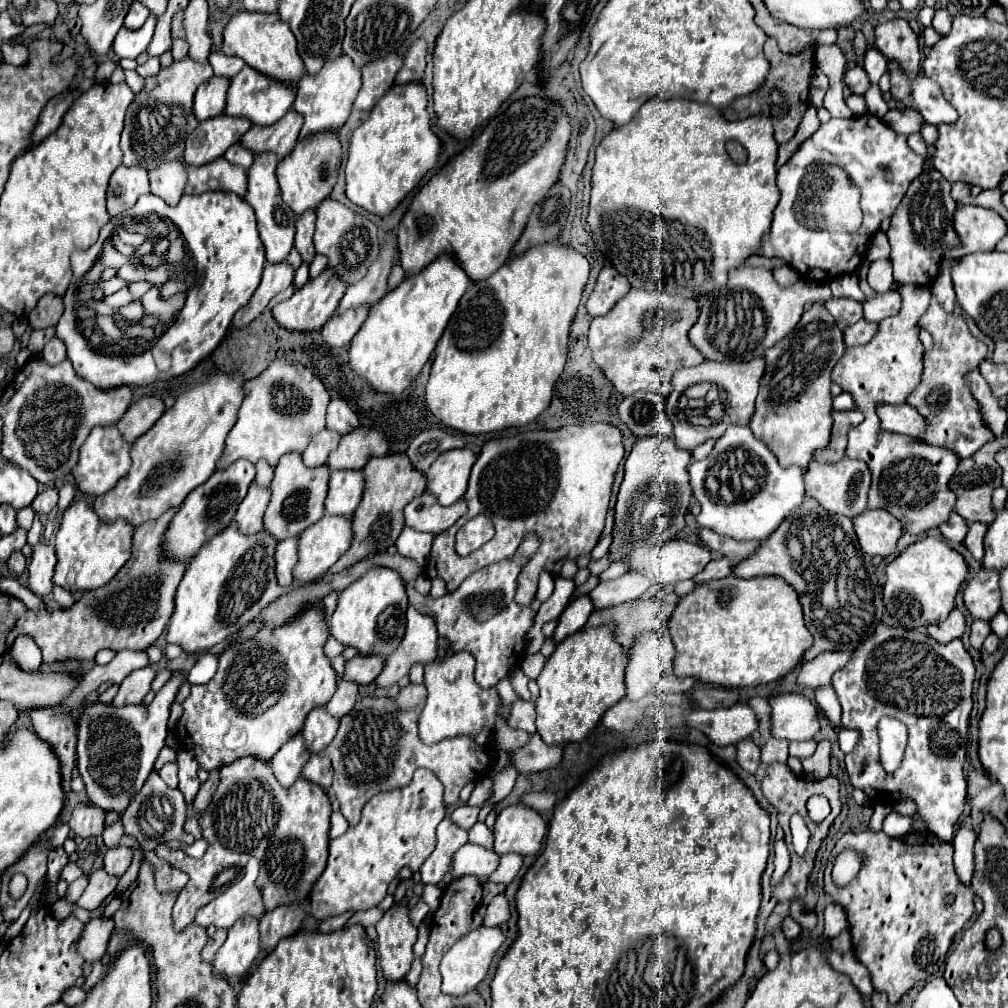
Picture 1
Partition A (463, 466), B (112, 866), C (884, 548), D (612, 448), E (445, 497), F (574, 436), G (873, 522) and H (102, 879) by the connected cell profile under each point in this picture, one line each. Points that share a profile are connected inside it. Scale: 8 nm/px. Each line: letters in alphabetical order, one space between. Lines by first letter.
A E
B
C G
D F
H

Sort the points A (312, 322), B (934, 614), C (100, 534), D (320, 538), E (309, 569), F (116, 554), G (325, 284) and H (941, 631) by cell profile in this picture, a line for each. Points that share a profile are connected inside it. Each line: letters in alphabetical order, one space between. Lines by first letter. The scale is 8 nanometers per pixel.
A G
B
C F
D E
H

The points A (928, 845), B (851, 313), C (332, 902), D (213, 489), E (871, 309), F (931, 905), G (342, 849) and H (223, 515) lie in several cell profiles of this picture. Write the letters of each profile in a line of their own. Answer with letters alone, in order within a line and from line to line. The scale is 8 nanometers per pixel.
A F
B
C G
D H
E

